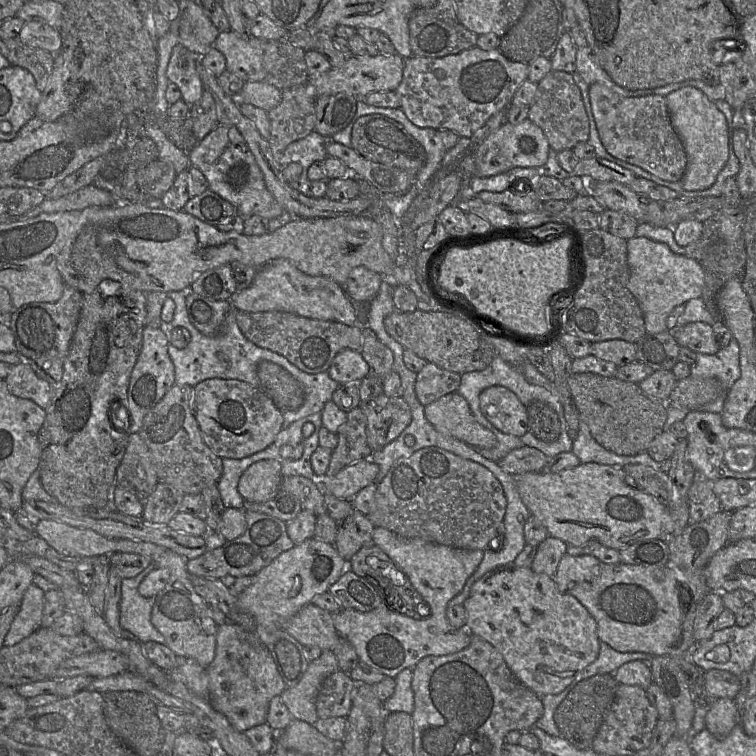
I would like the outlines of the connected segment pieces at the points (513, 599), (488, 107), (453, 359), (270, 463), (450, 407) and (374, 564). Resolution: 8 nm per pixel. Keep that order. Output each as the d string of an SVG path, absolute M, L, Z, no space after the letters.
M514 564L497 568L484 574L473 586L467 599L463 603L467 612L466 629L471 635L479 636L489 642L504 657L504 660L516 677L524 686L536 693L538 696L556 695L567 688L575 677L589 664L594 662L599 655L600 639L597 635L597 623L589 611L581 602L570 594L561 592L554 579L544 573L536 573L530 567L518 567Z
M478 46L459 54L439 58L412 56L405 58L403 78L396 93L407 118L421 128L451 130L460 137L471 138L487 120L511 101L519 86L527 80L529 65L508 60L499 49L483 50Z
M393 311L384 319L386 332L404 349L440 368L464 374L485 369L495 357L495 348L488 336L469 320L444 311Z
M274 459L251 464L241 475L238 491L244 500L263 503L277 494L282 480L282 465Z
M458 392L449 393L425 406L424 415L438 432L475 449L496 446L495 435L476 421L468 402Z
M377 545L361 548L347 562L347 567L353 573L371 583L389 609L417 620L425 619L430 615L431 610L428 603L414 589L408 578L390 557Z

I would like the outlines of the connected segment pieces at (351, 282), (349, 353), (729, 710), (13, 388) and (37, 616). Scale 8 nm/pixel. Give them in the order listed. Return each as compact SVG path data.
M358 266L350 272L345 292L355 304L369 304L379 293L383 281L380 274Z
M344 349L335 355L327 372L334 381L344 385L359 383L370 373L370 367L360 351Z
M717 698L708 707L705 713L705 729L716 739L724 739L731 730L742 723L742 715L739 713L735 699Z
M25 363L11 365L5 382L13 395L32 400L43 409L51 403L53 397L51 385L39 378L32 367Z
M33 583L25 591L18 611L4 639L4 647L10 647L41 627L45 592Z

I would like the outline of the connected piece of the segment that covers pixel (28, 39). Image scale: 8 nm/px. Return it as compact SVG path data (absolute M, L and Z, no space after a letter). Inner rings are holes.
M25 22L18 39L28 47L51 53L58 53L62 49L60 30L41 22Z

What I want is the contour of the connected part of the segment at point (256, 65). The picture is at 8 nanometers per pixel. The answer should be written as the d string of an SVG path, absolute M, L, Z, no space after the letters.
M231 30L219 33L214 48L224 55L226 71L244 82L263 82L266 78L264 42L255 37L242 38Z

